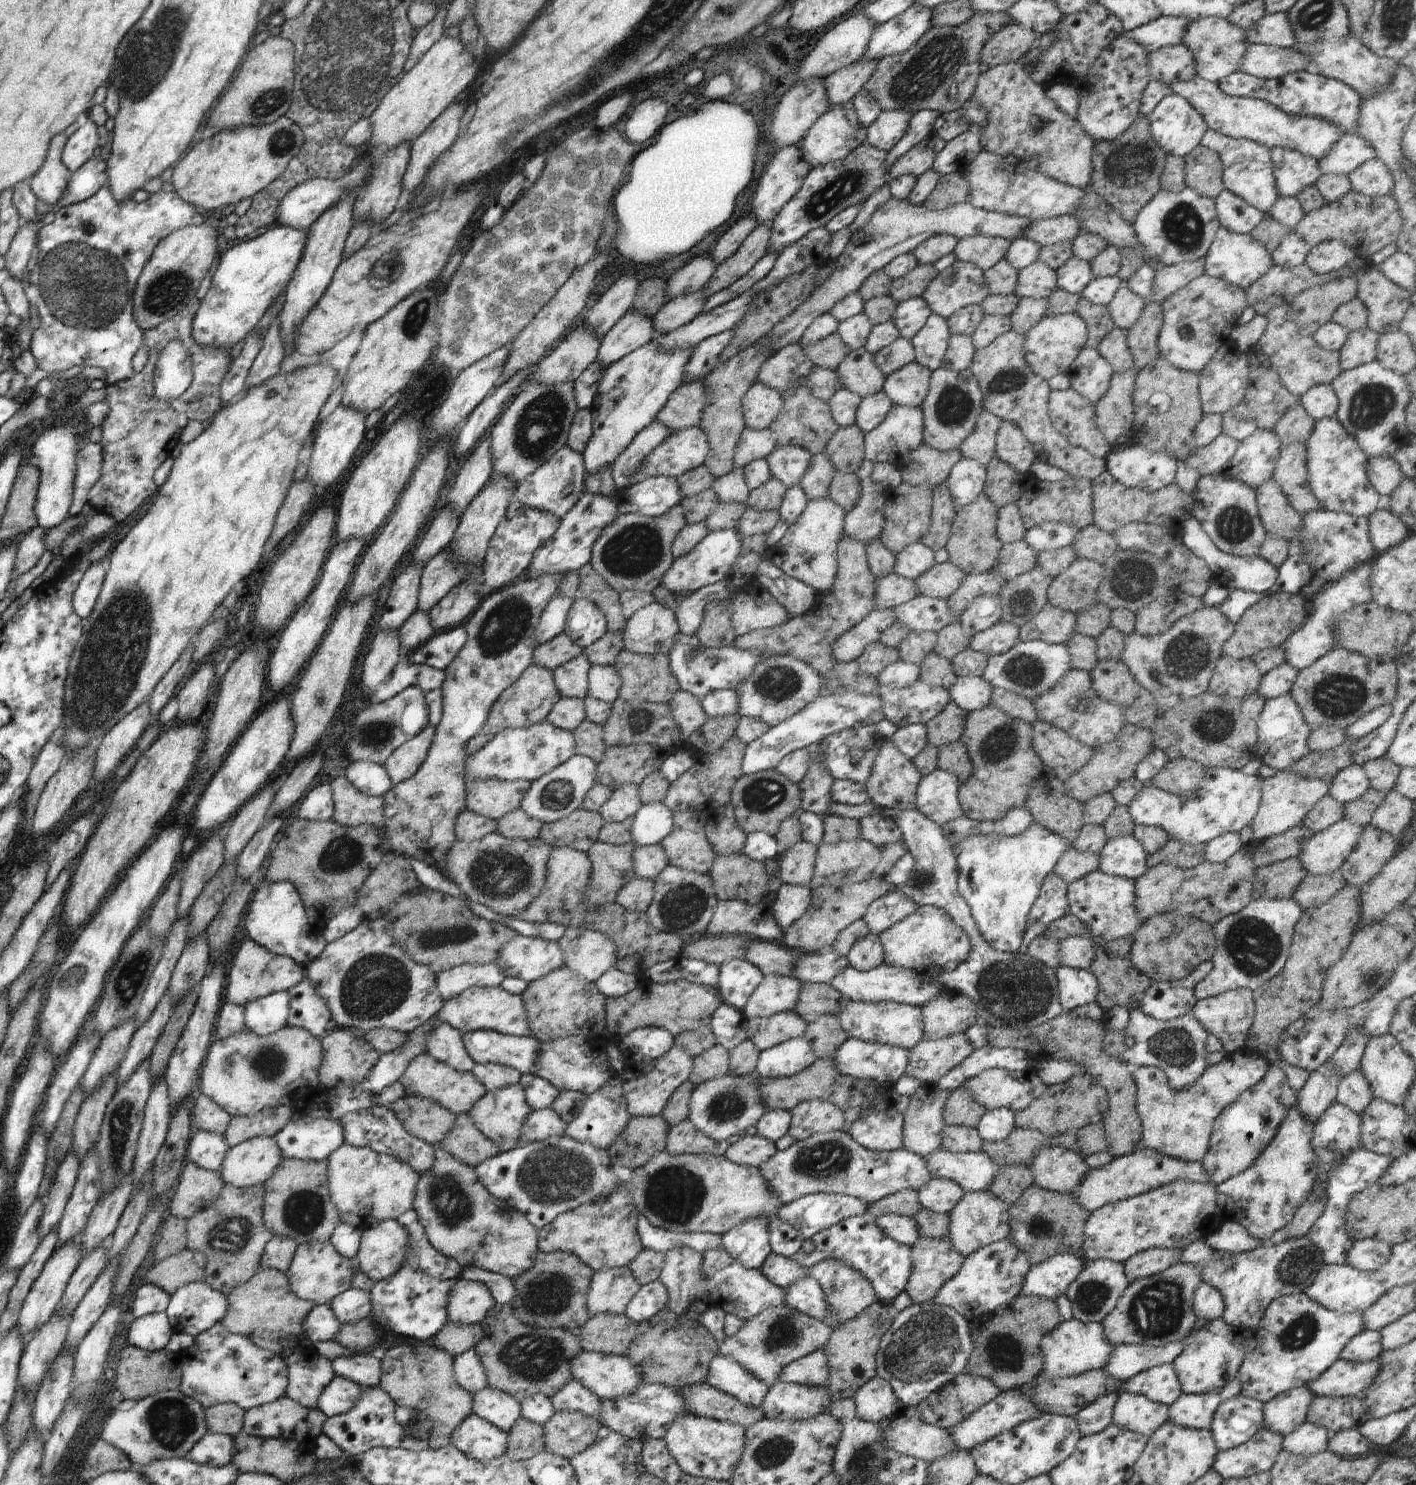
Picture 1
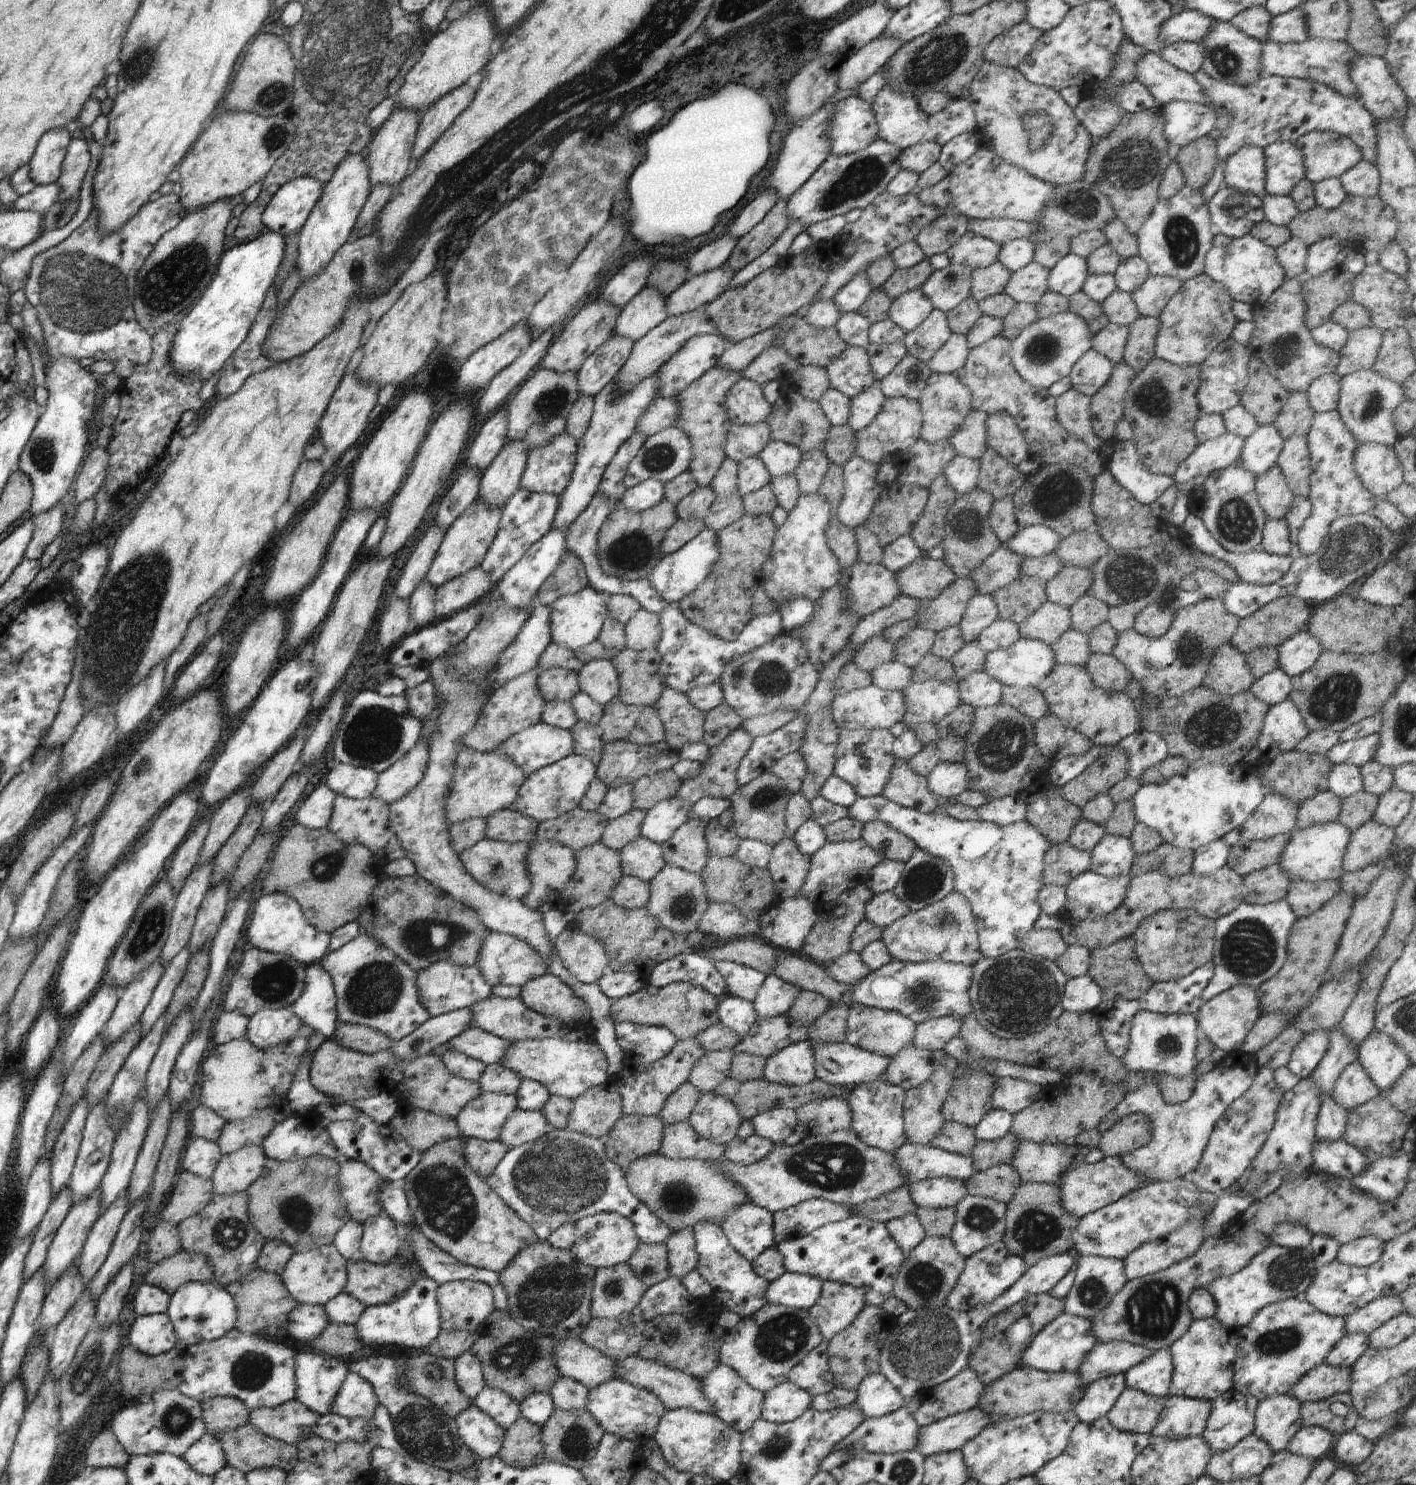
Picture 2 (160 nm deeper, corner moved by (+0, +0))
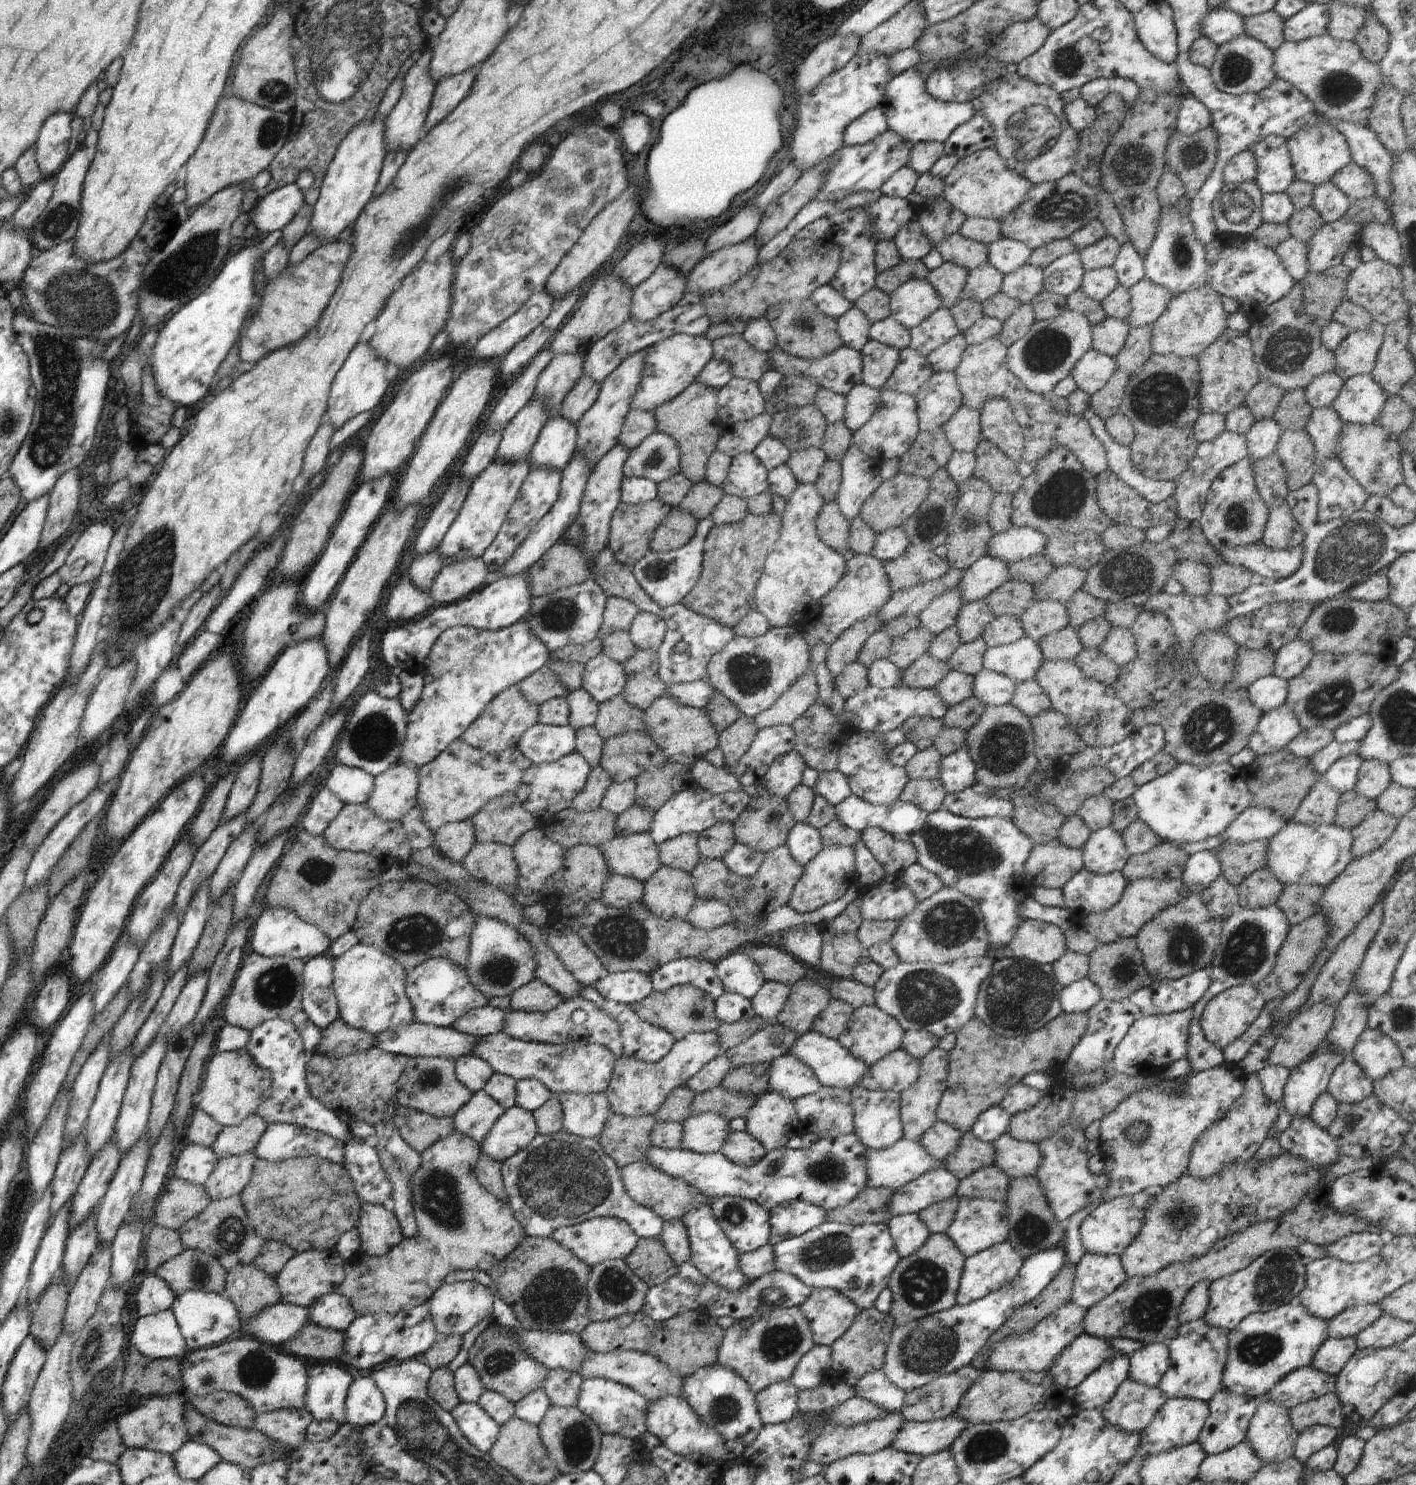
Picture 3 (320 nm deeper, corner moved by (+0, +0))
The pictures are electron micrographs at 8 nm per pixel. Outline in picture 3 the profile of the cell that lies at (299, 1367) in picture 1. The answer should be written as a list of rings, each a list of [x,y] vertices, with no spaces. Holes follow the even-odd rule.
[[[322,1362],[307,1370],[305,1409],[317,1421],[347,1422],[345,1398],[352,1376],[335,1362]]]

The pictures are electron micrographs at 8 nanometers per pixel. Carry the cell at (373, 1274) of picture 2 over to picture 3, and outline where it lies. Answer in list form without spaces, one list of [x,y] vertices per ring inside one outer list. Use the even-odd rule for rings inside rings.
[[[454,1131],[450,1136],[441,1138],[438,1142],[432,1144],[428,1148],[425,1148],[421,1152],[421,1165],[417,1168],[413,1177],[411,1178],[410,1188],[412,1189],[412,1202],[414,1214],[417,1220],[417,1233],[415,1237],[404,1238],[402,1242],[399,1242],[393,1249],[390,1249],[386,1254],[382,1256],[368,1256],[366,1253],[358,1252],[349,1261],[343,1262],[343,1269],[345,1277],[342,1284],[339,1284],[337,1293],[346,1296],[350,1299],[352,1308],[355,1310],[358,1316],[362,1315],[375,1315],[376,1313],[388,1313],[396,1314],[400,1311],[407,1311],[411,1308],[417,1307],[422,1303],[428,1302],[435,1290],[438,1290],[439,1286],[443,1285],[443,1280],[451,1272],[454,1271],[484,1271],[487,1272],[489,1268],[496,1266],[511,1250],[517,1247],[517,1244],[521,1241],[521,1238],[525,1236],[525,1232],[522,1230],[522,1225],[516,1220],[513,1215],[511,1205],[503,1203],[498,1200],[490,1191],[487,1191],[476,1178],[475,1166],[481,1155],[481,1148],[479,1144],[470,1138],[467,1134]]]

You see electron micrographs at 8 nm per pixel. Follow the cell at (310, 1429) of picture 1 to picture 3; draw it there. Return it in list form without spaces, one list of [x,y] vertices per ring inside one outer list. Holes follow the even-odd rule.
[[[305,1408],[280,1409],[257,1413],[254,1429],[293,1450],[302,1445],[306,1438],[306,1429],[313,1420],[313,1416]]]

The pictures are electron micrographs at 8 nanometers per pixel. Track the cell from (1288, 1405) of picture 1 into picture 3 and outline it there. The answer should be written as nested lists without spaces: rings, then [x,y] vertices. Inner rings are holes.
[[[1261,1398],[1246,1431],[1246,1441],[1264,1464],[1279,1463],[1294,1456],[1299,1432],[1291,1423],[1287,1408]]]

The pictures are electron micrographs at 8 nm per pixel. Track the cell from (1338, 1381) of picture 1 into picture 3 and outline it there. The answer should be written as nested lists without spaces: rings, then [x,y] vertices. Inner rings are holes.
[[[1312,1366],[1300,1367],[1281,1378],[1263,1398],[1289,1409],[1322,1395],[1334,1393],[1336,1379],[1335,1376],[1324,1374]]]

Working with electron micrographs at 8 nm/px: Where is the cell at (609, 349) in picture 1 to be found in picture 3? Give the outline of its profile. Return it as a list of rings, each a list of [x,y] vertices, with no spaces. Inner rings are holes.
[[[660,263],[656,270],[633,288],[631,316],[649,321],[670,310],[687,292],[687,276],[676,267]]]

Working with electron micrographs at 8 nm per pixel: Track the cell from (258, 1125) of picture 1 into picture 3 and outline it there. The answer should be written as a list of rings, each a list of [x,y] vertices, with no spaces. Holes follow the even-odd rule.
[[[256,1114],[245,1118],[240,1126],[223,1127],[211,1149],[219,1159],[252,1152],[269,1124]]]

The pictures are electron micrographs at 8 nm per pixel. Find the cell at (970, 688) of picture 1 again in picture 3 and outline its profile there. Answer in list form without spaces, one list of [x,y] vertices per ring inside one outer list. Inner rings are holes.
[[[983,668],[973,679],[973,696],[985,705],[1011,704],[1016,688],[1016,683],[1011,678]]]

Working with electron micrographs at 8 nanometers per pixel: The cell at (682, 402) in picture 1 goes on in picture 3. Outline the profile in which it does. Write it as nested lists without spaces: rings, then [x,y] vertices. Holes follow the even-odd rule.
[[[632,410],[626,415],[622,432],[618,435],[619,444],[628,450],[638,446],[649,434],[655,432],[656,419],[653,411]]]

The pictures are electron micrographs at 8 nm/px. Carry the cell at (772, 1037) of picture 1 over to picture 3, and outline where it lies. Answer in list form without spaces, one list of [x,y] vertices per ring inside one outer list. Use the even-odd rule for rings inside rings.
[[[771,1022],[738,1046],[725,1051],[725,1055],[734,1067],[771,1063],[774,1059],[788,1055],[797,1038],[794,1031],[777,1022]]]

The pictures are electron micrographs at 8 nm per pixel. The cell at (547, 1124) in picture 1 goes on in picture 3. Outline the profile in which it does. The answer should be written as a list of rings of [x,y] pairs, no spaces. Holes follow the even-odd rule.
[[[514,1106],[504,1111],[479,1146],[482,1153],[502,1164],[538,1134],[533,1112]]]

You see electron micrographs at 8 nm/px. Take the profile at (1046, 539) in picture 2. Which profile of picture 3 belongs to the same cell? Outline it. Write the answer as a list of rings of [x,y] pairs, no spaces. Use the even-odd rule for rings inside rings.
[[[1012,527],[1001,533],[993,533],[987,544],[988,557],[1002,562],[1015,563],[1023,558],[1042,555],[1048,540],[1045,534],[1032,527]]]

